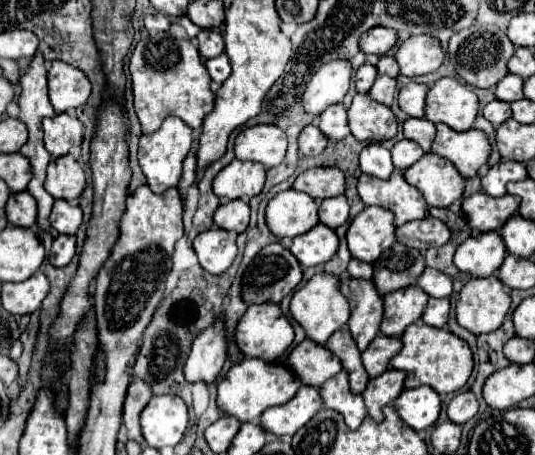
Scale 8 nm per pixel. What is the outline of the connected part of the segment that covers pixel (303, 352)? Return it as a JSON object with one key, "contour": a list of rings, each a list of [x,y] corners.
{"contour":[[[304,339],[290,351],[288,365],[302,379],[302,383],[312,387],[320,387],[342,369],[340,359],[336,359],[332,351],[320,343],[312,343],[310,339]]]}

